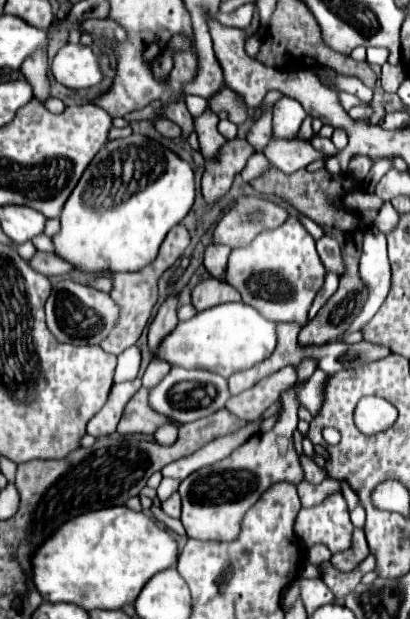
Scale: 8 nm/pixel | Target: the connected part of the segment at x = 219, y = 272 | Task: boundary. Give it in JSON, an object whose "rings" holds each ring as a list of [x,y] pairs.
{"rings":[[[210,243],[206,247],[206,251],[204,251],[204,267],[208,269],[208,273],[212,277],[218,277],[218,279],[224,281],[224,267],[226,267],[228,255],[230,255],[230,249],[226,245]]]}

